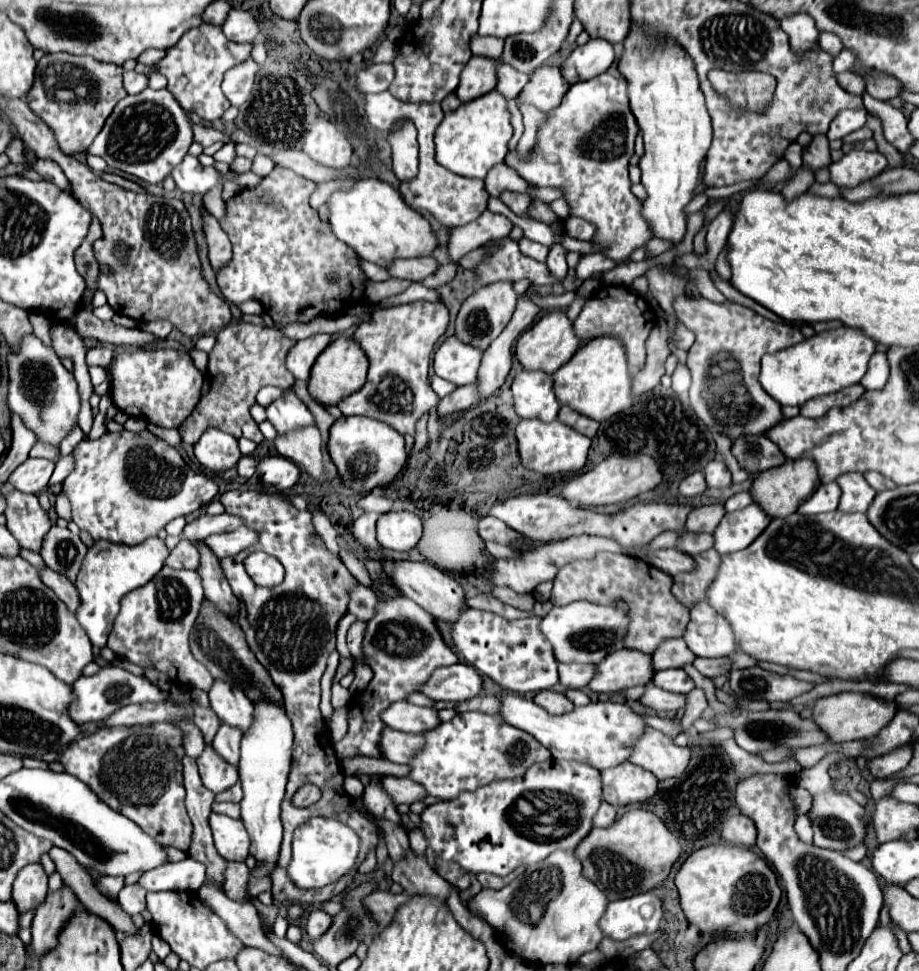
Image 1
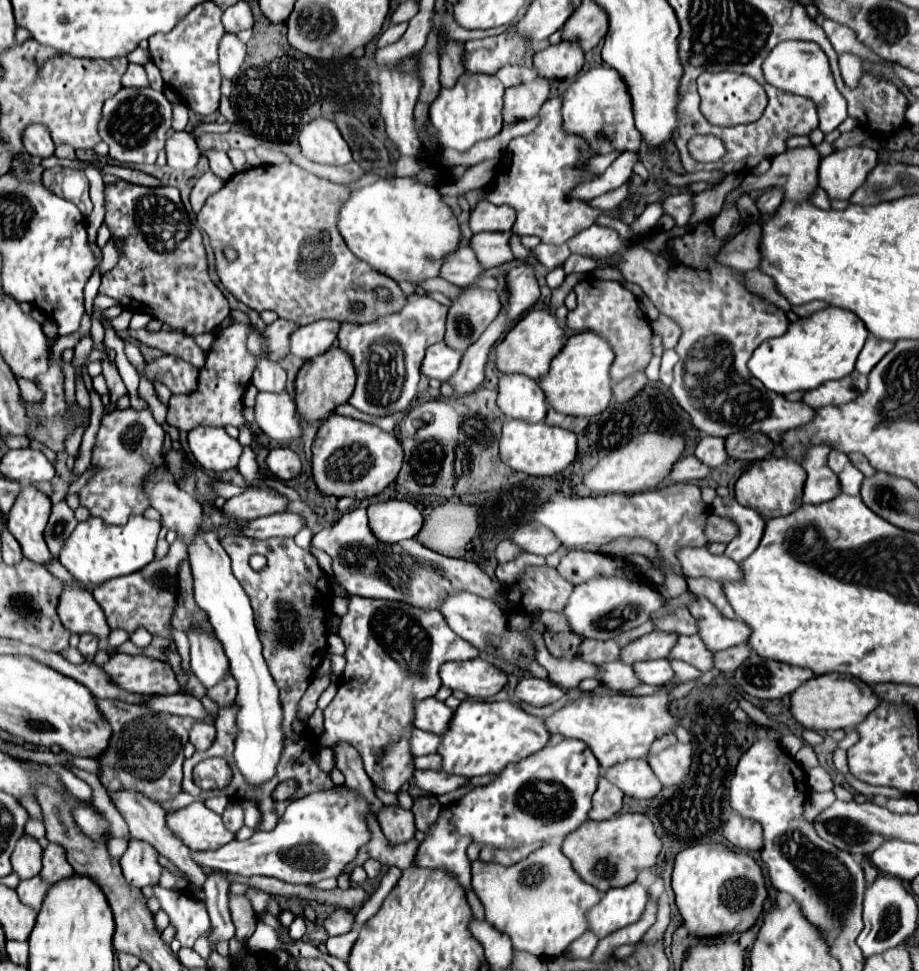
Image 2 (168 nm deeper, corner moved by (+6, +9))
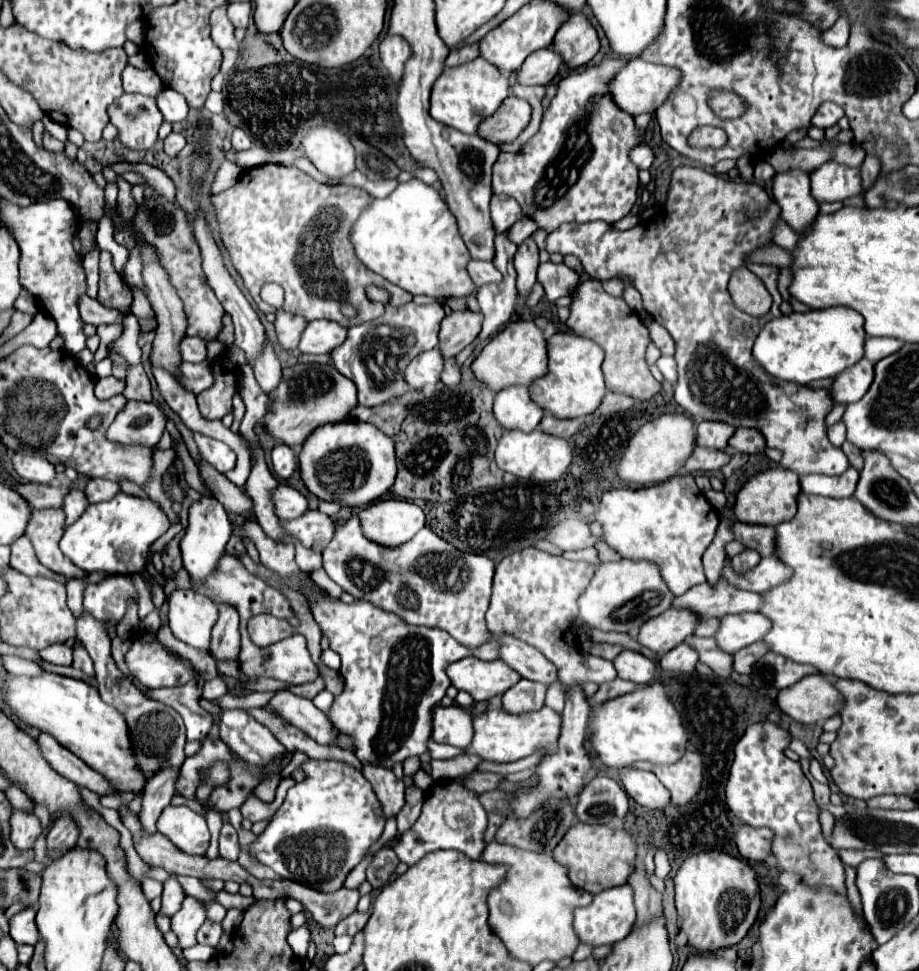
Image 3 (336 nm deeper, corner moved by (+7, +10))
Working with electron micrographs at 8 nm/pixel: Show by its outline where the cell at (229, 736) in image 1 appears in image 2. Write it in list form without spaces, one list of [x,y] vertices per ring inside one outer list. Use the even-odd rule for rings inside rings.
[[[228,670],[228,678],[224,678],[220,686],[212,686],[212,690],[208,690],[208,696],[214,698],[220,706],[226,706],[236,698],[236,680],[232,678],[230,670]]]

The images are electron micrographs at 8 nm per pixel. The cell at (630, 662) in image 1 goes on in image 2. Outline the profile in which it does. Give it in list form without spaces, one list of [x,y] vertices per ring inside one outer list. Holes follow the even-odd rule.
[[[650,632],[644,634],[642,638],[630,642],[624,650],[622,650],[622,662],[626,664],[634,664],[640,660],[656,660],[656,658],[670,658],[670,650],[676,644],[676,634],[668,634],[668,632]]]

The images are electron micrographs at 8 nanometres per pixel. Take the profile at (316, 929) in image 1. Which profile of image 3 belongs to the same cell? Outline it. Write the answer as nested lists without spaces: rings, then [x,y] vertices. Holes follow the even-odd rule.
[[[355,911],[355,913],[351,913],[349,917],[345,917],[343,921],[337,923],[335,935],[343,935],[343,933],[355,935],[355,933],[359,933],[359,931],[363,929],[363,925],[367,923],[367,919],[369,919],[369,913],[359,913],[359,911]]]

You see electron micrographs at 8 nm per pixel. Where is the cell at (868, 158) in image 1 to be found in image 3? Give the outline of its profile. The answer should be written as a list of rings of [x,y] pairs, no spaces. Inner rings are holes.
[[[827,161],[815,173],[811,173],[811,193],[823,203],[845,201],[863,191],[861,185],[861,169],[849,167],[837,161]]]

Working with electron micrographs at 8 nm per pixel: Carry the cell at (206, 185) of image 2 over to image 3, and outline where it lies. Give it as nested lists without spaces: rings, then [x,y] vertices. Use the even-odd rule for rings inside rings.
[[[223,161],[223,165],[217,169],[217,173],[215,173],[215,177],[213,177],[213,183],[211,183],[211,195],[221,193],[221,191],[233,187],[233,185],[237,183],[237,179],[239,179],[239,173],[241,173],[241,169],[235,167],[235,163]]]

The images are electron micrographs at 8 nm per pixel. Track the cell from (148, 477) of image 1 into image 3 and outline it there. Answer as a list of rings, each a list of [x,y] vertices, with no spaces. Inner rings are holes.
[[[127,401],[109,425],[105,437],[123,445],[155,447],[165,431],[165,415],[155,403]]]

